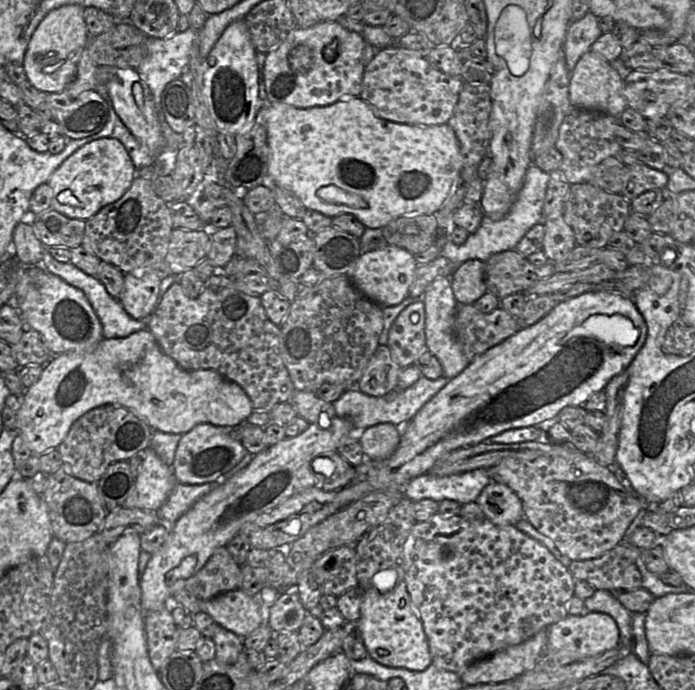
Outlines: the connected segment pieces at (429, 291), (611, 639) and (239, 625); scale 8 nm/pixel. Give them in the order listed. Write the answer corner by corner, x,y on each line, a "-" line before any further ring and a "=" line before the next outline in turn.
438,277
431,282
420,300
425,309
425,338
426,348
440,362
443,376
452,379
460,374
470,361
463,354
455,335
455,318
458,303
454,297
450,277
=
586,612
582,615
567,615
566,618
550,625
548,628
546,652
565,652
570,656
589,657
600,655
618,647
620,635
614,619
602,612
=
242,589
227,591
208,600
199,599
199,606
220,626
241,638
246,638
263,623
260,604

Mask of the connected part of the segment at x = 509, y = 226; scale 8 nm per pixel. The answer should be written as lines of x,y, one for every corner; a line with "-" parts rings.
531,163
526,170
517,197
507,214
497,221
484,215
478,229
470,233
463,244
457,245
451,240
447,240
441,248
441,256
449,259
457,269
465,261
477,259
485,263
495,253
515,249
518,242
532,226
545,222
545,218
542,217
542,209
548,181
549,173

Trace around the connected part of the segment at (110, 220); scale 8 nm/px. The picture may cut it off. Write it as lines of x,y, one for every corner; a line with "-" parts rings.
136,175
130,188
119,200
103,207
85,221
85,232
81,245
101,262
117,267
124,274
131,273
135,269
153,268
162,275
172,230
169,205
155,193
150,179

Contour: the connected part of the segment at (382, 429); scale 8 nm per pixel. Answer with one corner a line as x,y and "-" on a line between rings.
380,423
358,433
364,454
371,460
382,461
388,459
397,449
401,427
391,423

